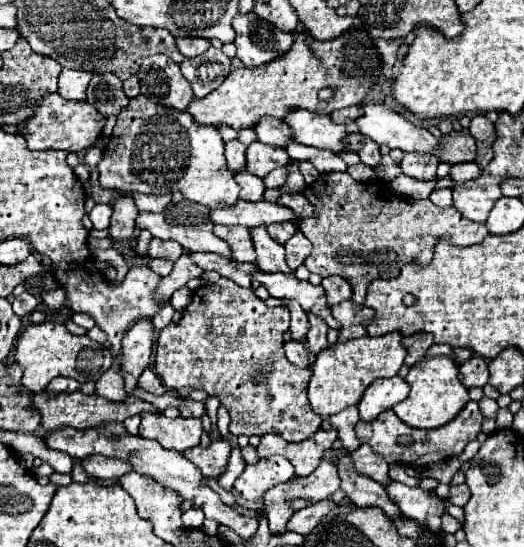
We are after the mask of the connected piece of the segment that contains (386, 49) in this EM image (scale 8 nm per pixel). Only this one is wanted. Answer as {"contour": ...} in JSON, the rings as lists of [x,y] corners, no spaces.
{"contour":[[[415,29],[407,35],[407,37],[403,37],[403,39],[389,39],[389,41],[385,41],[385,39],[377,39],[377,51],[381,53],[381,59],[383,59],[383,63],[385,63],[385,67],[383,67],[383,75],[385,77],[391,77],[391,67],[393,67],[393,63],[395,63],[395,59],[397,59],[397,51],[399,51],[399,47],[403,45],[403,43],[413,43],[413,39],[415,39]]]}

